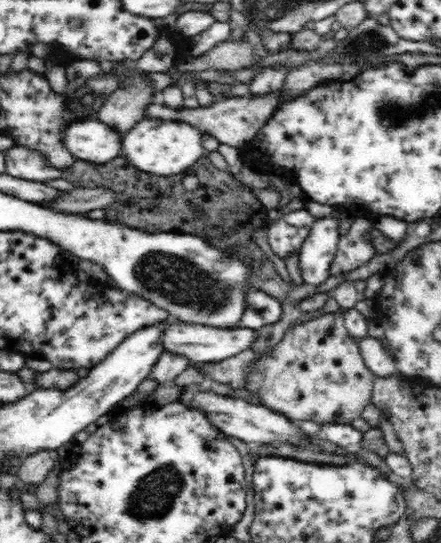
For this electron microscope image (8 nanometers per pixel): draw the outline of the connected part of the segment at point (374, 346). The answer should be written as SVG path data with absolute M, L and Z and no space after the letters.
M367 336L357 339L361 356L365 366L373 372L376 377L391 377L399 373L396 360L389 355L389 351L383 347L381 341L375 337Z

